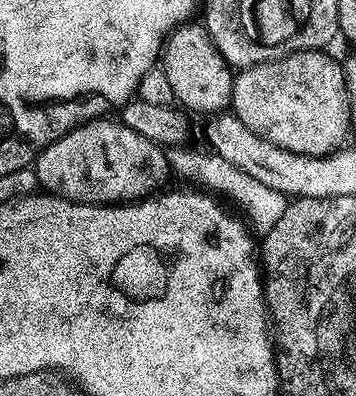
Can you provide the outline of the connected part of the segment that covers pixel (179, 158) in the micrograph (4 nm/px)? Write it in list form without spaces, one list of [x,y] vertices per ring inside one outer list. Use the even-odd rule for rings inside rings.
[[[171,147],[167,150],[167,168],[173,176],[175,174],[184,181],[196,179],[220,193],[230,194],[240,208],[250,209],[250,223],[253,229],[259,235],[265,235],[280,221],[280,216],[289,203],[288,197],[278,190],[269,189],[268,185],[261,184],[256,178],[249,177],[224,158],[210,155],[194,151],[192,147]]]

